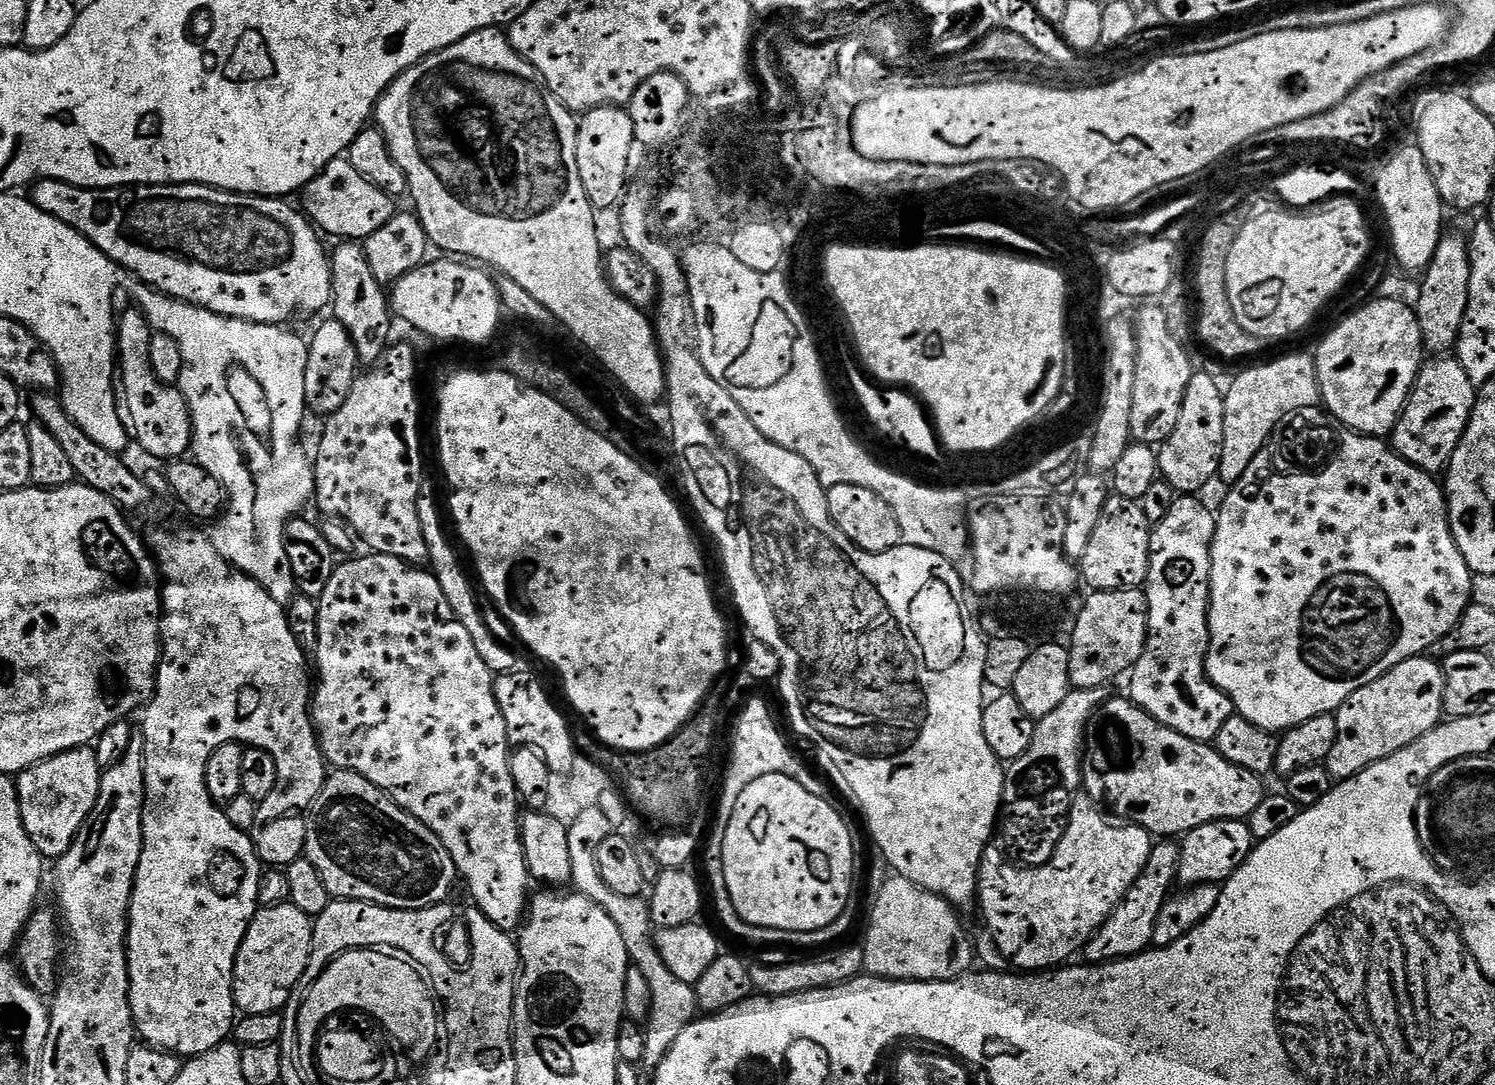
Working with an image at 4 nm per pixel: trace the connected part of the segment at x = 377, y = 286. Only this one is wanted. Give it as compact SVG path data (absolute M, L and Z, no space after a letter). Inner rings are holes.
M340 242L336 249L331 249L330 263L332 265L332 303L331 315L350 334L356 347L356 355L365 365L370 366L379 358L384 349L389 347L388 335L392 332L394 313L386 295L385 285L374 278L370 264L364 253L363 243Z

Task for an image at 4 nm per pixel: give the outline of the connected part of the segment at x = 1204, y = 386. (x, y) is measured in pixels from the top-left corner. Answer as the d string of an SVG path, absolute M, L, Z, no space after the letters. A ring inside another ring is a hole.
M1193 371L1190 386L1186 386L1186 398L1182 398L1178 426L1158 448L1160 476L1177 494L1200 494L1211 480L1217 479L1222 454L1224 393L1222 384L1220 388L1210 373Z

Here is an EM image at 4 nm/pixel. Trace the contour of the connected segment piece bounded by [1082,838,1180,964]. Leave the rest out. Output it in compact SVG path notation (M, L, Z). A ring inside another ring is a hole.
M1164 838L1153 843L1152 853L1148 859L1148 864L1144 868L1143 874L1130 886L1123 902L1114 910L1112 917L1106 921L1102 927L1089 938L1087 944L1082 949L1082 956L1089 964L1109 964L1115 960L1125 960L1131 956L1137 956L1139 952L1146 952L1152 947L1154 938L1154 922L1158 922L1158 914L1162 914L1162 906L1173 895L1172 883L1175 885L1178 880L1180 870L1180 845L1175 839Z

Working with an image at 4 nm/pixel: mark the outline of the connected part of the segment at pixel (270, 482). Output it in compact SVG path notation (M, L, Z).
M137 283L132 296L148 323L170 326L178 334L181 345L190 348L190 411L192 414L191 455L218 482L222 482L226 507L211 525L212 545L236 571L256 581L282 606L287 605L298 589L286 558L284 527L301 515L316 490L313 461L300 445L300 427L306 417L306 362L308 340L296 332L284 332L278 324L255 324L229 316L219 316L196 304L176 300L148 285Z

